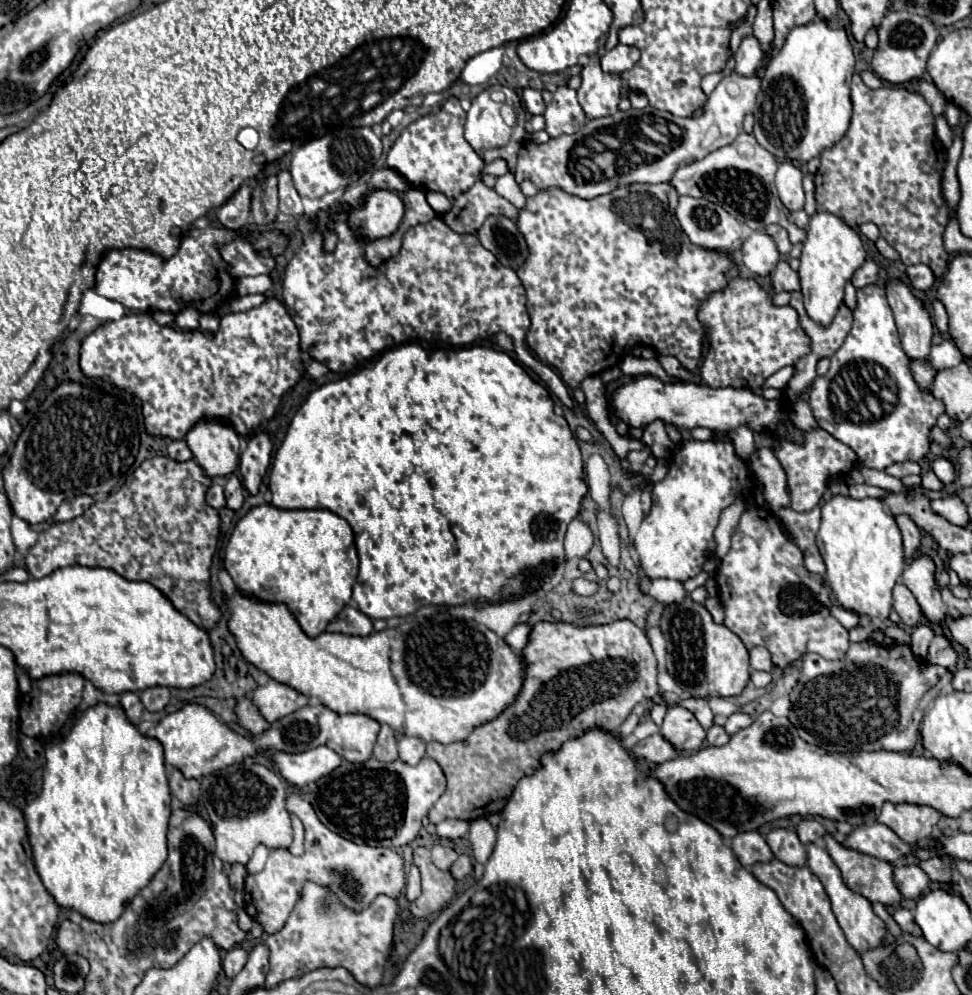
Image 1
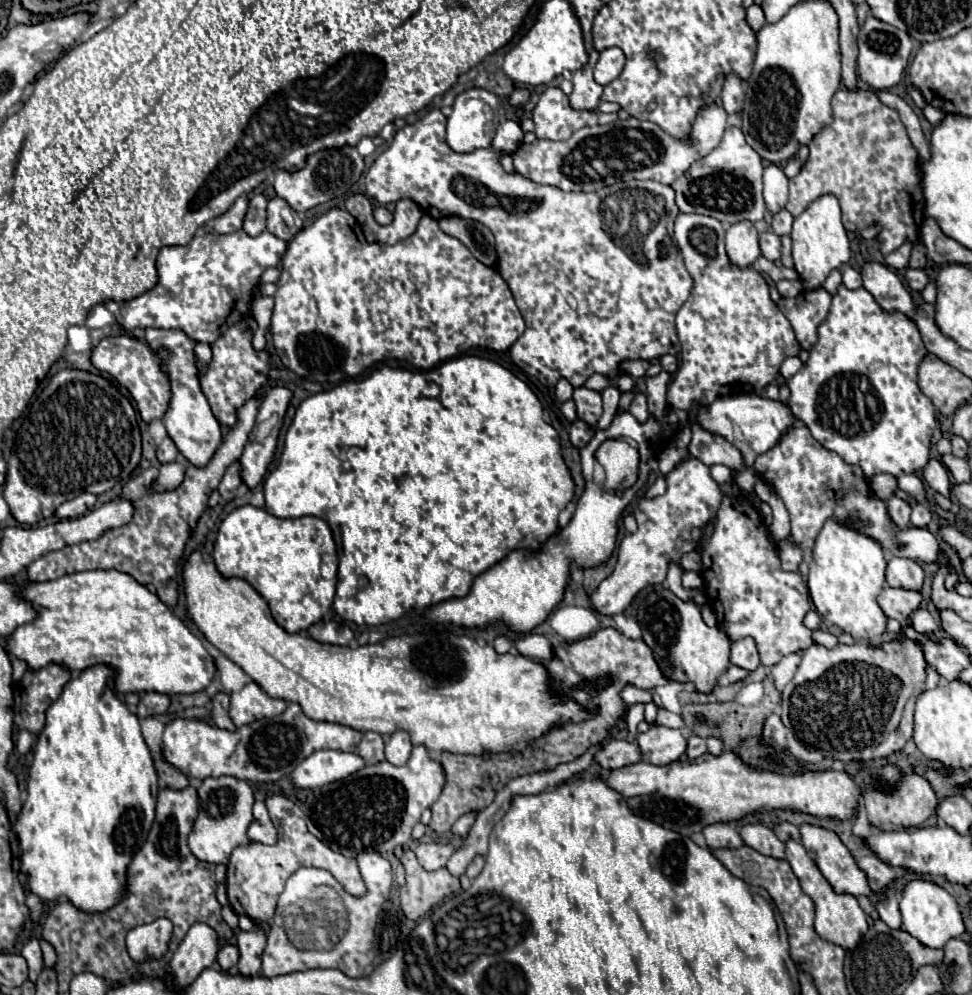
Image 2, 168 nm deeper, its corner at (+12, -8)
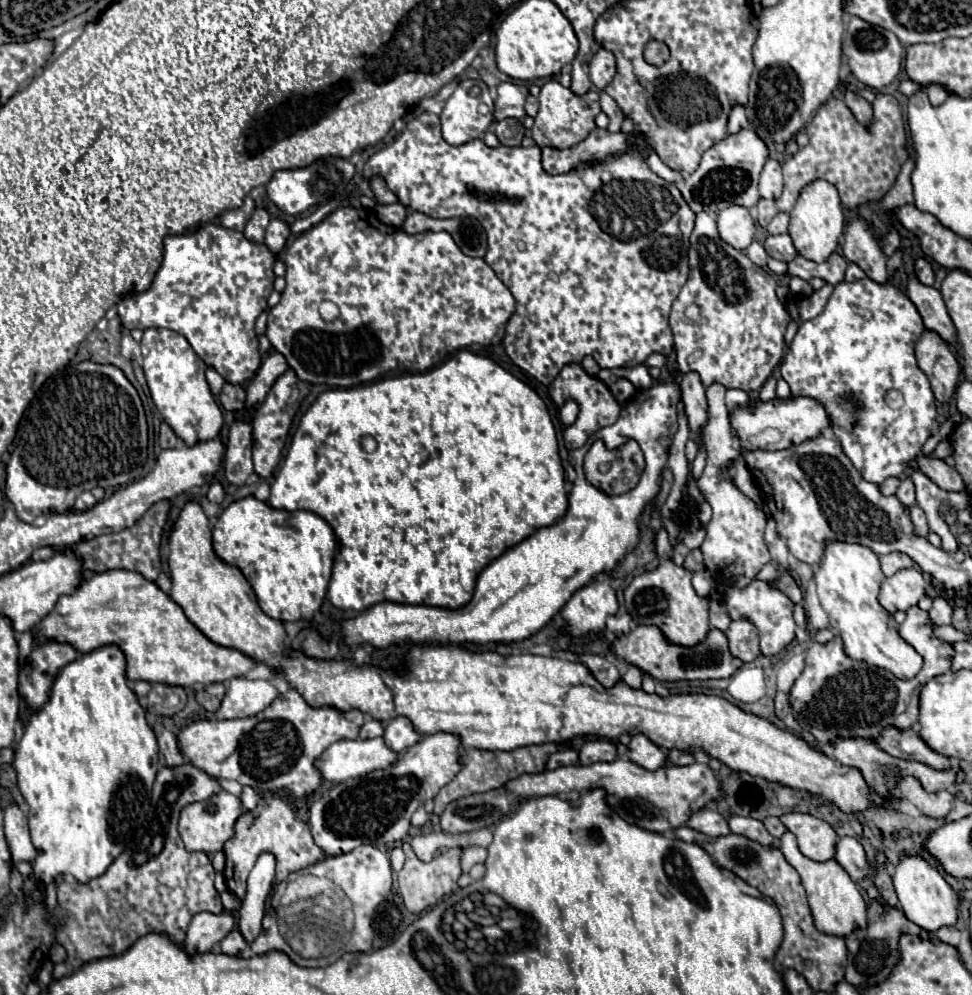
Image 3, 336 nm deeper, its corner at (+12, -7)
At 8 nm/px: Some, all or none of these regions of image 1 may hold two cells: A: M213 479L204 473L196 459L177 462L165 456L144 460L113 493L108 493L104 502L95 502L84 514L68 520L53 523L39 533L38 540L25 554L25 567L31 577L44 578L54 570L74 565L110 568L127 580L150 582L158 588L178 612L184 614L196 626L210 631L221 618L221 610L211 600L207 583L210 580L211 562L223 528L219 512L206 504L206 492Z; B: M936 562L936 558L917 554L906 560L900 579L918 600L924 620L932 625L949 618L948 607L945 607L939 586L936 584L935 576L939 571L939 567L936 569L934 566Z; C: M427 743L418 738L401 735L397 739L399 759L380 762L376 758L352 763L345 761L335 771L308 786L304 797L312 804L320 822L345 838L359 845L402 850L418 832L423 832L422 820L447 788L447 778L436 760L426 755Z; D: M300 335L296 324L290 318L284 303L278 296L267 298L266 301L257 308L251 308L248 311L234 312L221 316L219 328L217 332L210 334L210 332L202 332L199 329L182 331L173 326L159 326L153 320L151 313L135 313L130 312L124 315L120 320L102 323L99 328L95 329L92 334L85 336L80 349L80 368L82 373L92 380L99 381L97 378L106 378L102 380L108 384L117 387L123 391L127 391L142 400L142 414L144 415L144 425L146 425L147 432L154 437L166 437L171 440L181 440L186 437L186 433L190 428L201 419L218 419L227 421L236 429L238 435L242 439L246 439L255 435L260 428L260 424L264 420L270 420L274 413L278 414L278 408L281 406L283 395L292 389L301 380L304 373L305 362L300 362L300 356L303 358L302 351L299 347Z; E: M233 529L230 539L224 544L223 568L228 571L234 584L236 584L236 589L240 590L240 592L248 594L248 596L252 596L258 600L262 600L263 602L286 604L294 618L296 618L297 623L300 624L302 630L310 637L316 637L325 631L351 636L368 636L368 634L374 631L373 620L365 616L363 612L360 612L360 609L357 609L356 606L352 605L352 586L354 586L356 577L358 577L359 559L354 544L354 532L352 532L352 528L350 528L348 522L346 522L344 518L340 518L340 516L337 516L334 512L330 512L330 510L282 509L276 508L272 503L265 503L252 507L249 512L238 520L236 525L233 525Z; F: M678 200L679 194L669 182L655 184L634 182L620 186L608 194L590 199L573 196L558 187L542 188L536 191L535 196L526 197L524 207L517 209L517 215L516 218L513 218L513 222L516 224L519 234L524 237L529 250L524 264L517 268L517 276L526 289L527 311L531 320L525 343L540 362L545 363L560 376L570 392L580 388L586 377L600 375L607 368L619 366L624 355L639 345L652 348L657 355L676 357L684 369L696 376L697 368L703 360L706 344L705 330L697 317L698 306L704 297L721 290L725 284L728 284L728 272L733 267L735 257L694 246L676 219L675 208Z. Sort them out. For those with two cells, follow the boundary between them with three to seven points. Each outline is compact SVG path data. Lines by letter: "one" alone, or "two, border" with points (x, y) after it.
A: one
B: one
C: two, border (425, 755), (414, 764), (398, 759)
D: one
E: two, border (351, 604), (347, 604), (327, 624), (326, 630)
F: one

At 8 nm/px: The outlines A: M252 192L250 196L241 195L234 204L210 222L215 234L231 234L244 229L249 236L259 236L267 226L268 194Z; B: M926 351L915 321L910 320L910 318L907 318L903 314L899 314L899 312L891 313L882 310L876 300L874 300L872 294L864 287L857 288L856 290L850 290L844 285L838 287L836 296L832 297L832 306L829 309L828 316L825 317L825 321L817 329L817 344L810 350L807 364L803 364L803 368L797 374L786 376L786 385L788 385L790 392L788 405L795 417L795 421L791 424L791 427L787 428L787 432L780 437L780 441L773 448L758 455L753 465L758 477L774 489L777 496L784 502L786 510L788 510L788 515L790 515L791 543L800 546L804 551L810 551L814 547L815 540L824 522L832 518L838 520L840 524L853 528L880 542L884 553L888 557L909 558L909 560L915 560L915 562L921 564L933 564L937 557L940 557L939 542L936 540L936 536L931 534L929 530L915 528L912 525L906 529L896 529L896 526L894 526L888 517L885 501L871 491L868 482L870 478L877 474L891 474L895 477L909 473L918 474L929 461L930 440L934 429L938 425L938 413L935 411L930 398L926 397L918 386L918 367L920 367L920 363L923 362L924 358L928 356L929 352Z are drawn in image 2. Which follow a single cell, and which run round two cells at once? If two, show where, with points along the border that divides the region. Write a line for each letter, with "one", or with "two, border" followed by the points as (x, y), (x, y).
A: two, border (248, 196), (246, 211), (242, 221), (243, 228)
B: two, border (795, 419), (799, 419), (826, 448), (857, 466), (868, 479)

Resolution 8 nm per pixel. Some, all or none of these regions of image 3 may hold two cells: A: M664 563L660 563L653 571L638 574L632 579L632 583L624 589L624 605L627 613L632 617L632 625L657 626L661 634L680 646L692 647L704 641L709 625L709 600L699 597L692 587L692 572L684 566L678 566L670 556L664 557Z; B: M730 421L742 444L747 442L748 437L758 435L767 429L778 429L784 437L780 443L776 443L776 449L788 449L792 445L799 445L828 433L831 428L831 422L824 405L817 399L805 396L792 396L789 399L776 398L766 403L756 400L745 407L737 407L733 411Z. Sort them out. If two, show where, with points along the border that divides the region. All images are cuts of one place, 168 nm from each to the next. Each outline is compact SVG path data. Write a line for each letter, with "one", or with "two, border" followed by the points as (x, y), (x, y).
A: one
B: one

